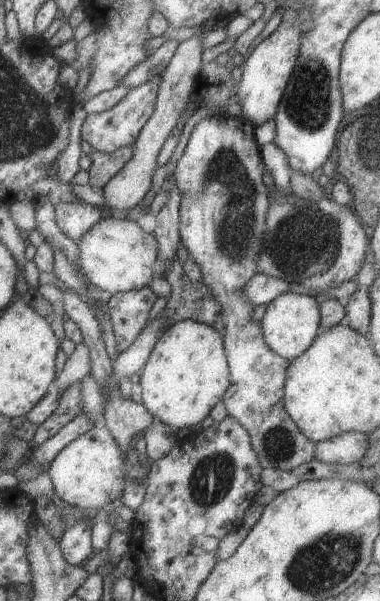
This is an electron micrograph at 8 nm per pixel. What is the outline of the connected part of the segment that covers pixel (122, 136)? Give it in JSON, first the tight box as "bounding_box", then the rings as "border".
{"bounding_box":[80,81,158,154],"border":[[[147,81],[130,89],[120,102],[100,114],[86,114],[80,129],[80,141],[85,141],[92,151],[109,154],[117,148],[134,143],[138,133],[151,117],[156,104],[158,86]]]}

